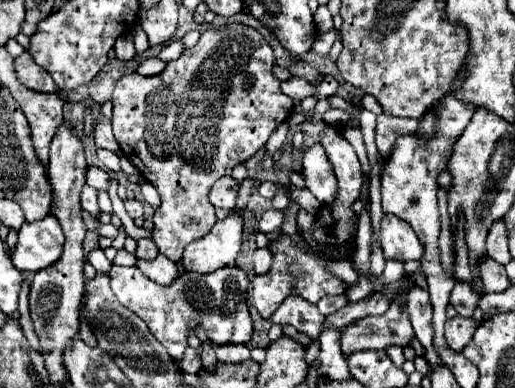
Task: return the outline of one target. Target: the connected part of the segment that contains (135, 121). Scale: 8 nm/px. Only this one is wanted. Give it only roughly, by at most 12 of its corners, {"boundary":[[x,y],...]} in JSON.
{"boundary":[[208,28],[160,74],[124,74],[114,136],[162,198],[180,262],[212,184],[294,100],[270,44]]}

